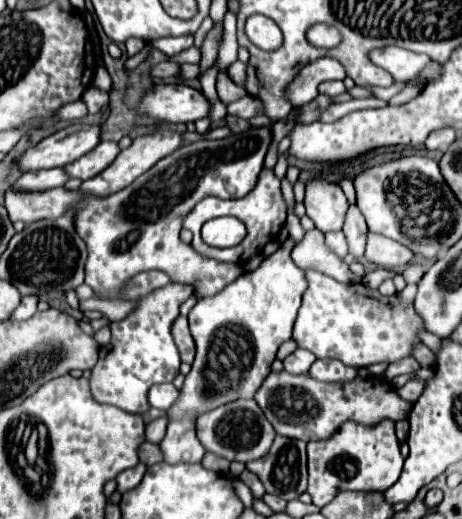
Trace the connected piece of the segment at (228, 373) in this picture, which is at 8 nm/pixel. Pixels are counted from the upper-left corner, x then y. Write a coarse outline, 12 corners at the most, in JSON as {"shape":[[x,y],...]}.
{"shape":[[288,238],[198,300],[196,358],[160,442],[200,462],[194,420],[252,398],[306,290]]}

